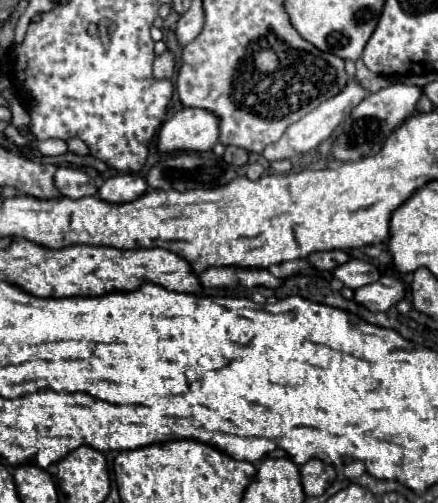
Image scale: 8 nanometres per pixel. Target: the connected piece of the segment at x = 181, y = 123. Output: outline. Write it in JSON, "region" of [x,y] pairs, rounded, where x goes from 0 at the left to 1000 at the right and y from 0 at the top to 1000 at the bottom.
{"region":[[[422,213],[381,237],[358,268],[358,292],[386,300],[477,300],[500,284],[500,233],[473,217]]]}

